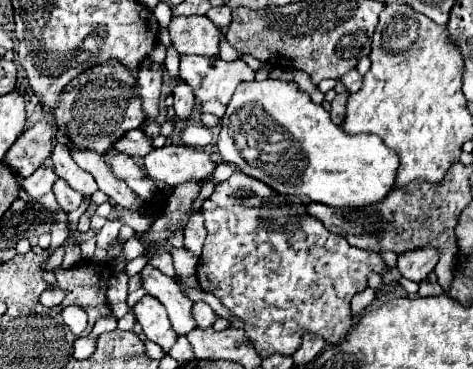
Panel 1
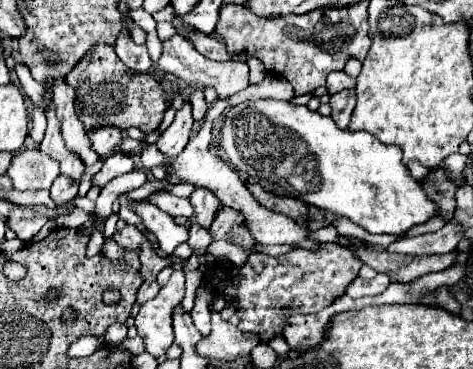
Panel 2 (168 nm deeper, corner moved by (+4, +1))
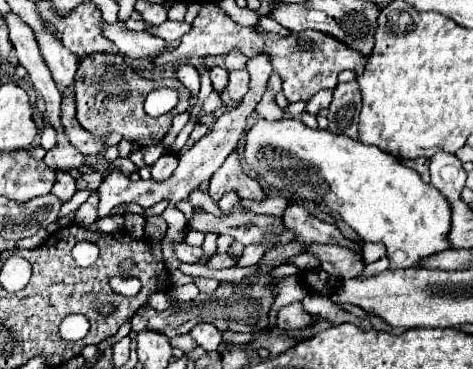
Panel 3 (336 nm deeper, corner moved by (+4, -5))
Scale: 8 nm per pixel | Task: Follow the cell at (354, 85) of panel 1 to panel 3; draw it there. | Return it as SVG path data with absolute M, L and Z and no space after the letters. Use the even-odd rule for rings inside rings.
M320 90L318 94L314 94L314 96L310 98L310 102L308 102L306 112L316 114L318 110L328 108L328 106L330 106L330 102L332 102L332 94L334 94L334 90Z

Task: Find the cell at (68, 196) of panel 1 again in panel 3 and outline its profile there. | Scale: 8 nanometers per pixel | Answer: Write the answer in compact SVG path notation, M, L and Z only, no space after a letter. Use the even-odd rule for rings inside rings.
M56 174L56 182L52 188L52 194L60 202L68 202L76 192L76 180L70 174Z

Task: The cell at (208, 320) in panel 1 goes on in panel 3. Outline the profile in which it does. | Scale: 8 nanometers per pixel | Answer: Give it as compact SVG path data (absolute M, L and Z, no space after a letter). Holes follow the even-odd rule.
M206 322L196 324L196 326L190 330L190 336L192 336L204 350L208 350L208 352L216 350L218 344L222 342L222 332L220 332L216 326L206 324Z

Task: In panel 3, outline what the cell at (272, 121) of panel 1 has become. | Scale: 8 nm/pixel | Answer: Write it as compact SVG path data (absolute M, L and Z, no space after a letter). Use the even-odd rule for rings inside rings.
M260 118L246 132L242 160L250 166L256 180L266 182L272 196L324 204L332 212L340 214L340 218L360 236L362 242L382 242L388 250L390 270L418 266L420 258L450 248L446 234L450 230L452 210L446 198L432 184L424 184L416 170L404 166L398 158L382 152L378 146L368 146L346 136L336 136L330 130L312 130L294 118Z

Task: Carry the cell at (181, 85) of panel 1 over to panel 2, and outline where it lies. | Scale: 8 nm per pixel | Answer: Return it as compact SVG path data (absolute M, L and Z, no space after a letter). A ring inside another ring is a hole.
M184 104L182 110L176 112L174 122L170 124L170 128L166 128L164 134L160 134L158 138L158 150L162 150L164 156L178 156L178 152L182 152L182 148L186 148L188 138L190 138L190 130L192 130L192 108L190 104Z

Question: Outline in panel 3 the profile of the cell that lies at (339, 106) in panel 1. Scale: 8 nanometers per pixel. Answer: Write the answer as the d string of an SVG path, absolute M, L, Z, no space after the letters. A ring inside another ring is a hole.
M354 80L354 82L338 84L334 88L334 98L328 108L330 110L328 130L334 134L344 134L344 136L356 140L360 108L362 108L362 98L360 98L358 82Z

